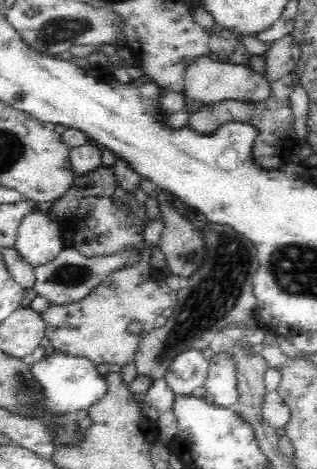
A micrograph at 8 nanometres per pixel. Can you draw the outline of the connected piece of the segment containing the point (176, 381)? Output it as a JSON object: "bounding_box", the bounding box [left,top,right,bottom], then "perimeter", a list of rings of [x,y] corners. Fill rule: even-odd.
{"bounding_box":[165,348,209,397],"perimeter":[[[191,348],[179,354],[165,377],[171,393],[175,397],[192,395],[197,388],[204,386],[209,366],[209,360],[199,350]]]}

